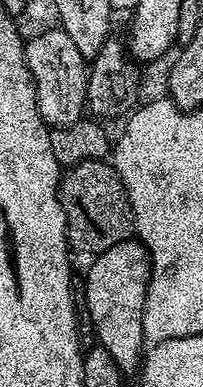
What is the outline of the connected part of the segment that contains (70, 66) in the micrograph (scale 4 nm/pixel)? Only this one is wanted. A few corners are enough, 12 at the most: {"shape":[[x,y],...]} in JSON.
{"shape":[[63,28],[26,42],[49,127],[81,121],[86,59]]}

